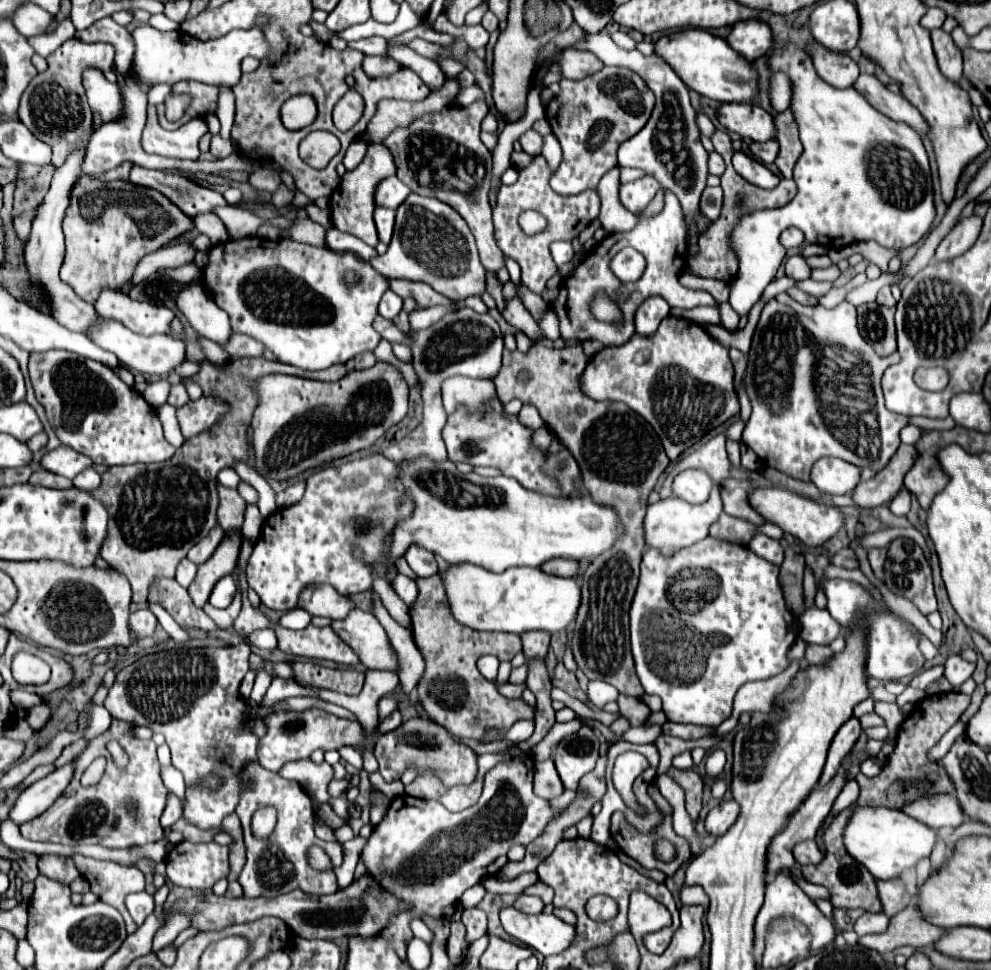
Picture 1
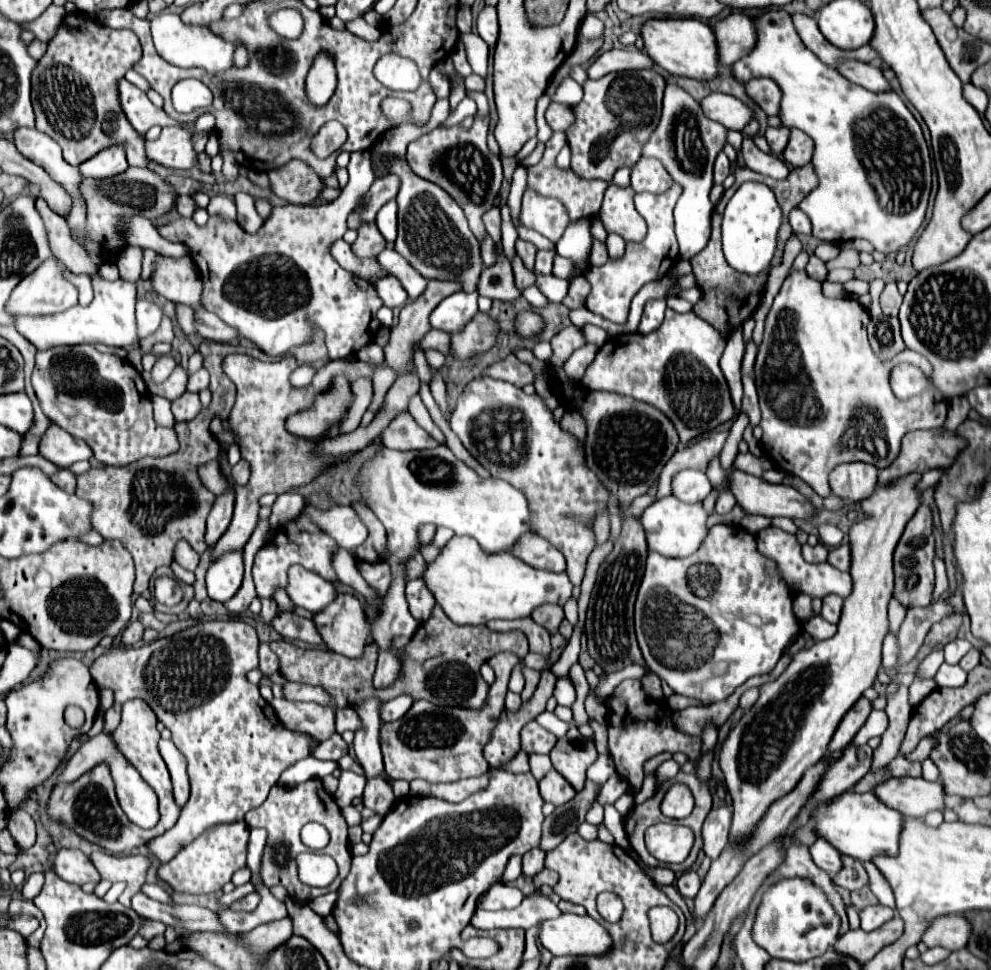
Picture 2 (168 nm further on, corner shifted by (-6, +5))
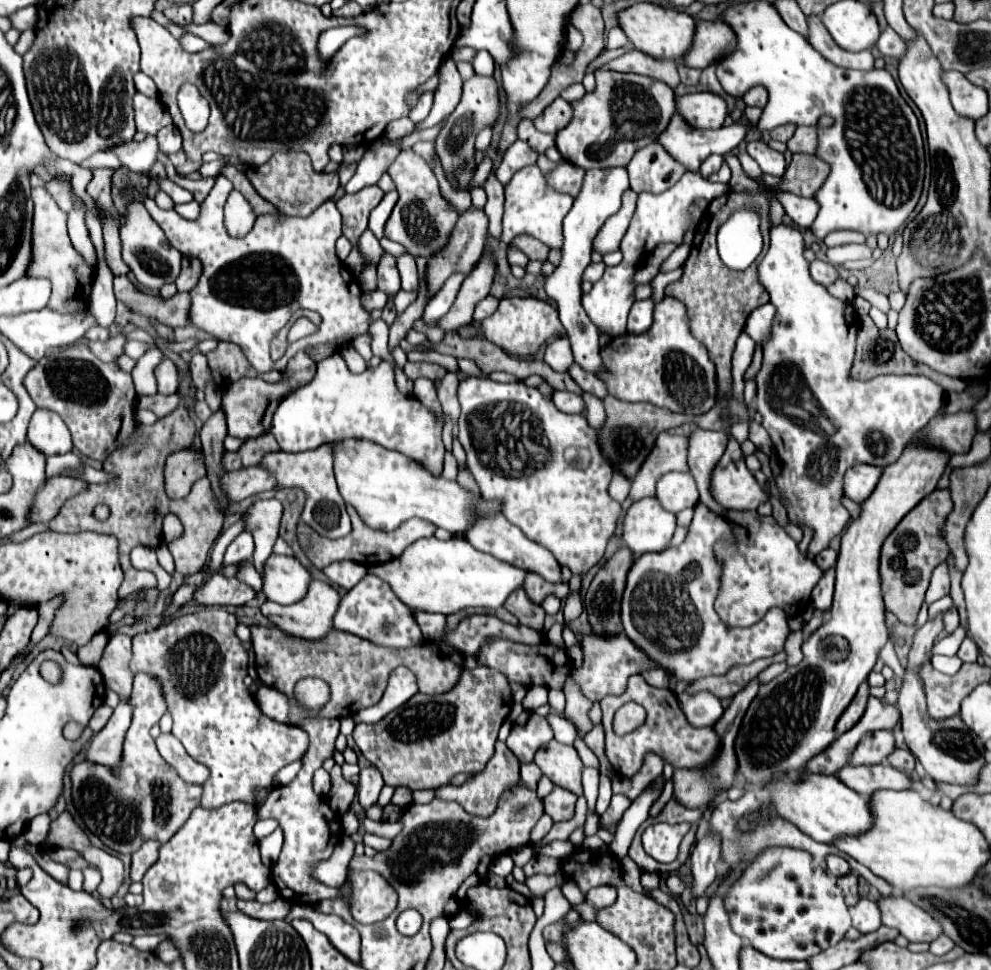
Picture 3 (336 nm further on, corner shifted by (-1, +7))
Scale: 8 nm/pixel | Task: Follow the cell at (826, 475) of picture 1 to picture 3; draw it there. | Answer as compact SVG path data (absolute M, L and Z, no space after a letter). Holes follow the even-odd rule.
M853 465L845 473L845 495L855 503L863 503L881 479L883 469L873 465Z

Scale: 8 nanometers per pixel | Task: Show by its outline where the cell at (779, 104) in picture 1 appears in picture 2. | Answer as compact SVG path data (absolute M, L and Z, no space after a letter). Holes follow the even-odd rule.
M760 77L760 79L752 79L746 83L746 93L768 113L780 113L780 87L768 79L768 77Z

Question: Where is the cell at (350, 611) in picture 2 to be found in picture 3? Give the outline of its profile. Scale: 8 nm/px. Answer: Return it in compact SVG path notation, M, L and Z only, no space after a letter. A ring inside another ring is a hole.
M311 579L311 587L307 591L307 595L293 605L279 605L273 601L265 601L261 605L261 613L273 623L277 625L281 631L295 635L295 637L303 637L303 639L321 639L329 633L329 629L333 627L333 615L337 611L339 605L339 593L325 581L317 581Z

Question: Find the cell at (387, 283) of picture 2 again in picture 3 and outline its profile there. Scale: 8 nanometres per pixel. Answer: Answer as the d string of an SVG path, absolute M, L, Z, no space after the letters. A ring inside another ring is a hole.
M383 253L377 263L377 275L379 275L379 289L385 293L397 293L401 289L399 271L397 271L397 259L391 253Z

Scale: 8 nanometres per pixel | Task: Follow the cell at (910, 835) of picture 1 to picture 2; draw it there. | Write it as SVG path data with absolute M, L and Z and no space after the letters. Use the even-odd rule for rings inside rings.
M842 793L830 805L822 805L814 811L816 833L830 841L842 855L854 857L858 861L872 861L874 857L888 855L894 857L900 847L900 833L904 827L904 815L896 813L884 805L874 793Z

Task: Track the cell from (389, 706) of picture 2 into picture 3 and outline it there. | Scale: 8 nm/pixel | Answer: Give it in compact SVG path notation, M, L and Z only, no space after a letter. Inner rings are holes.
M397 667L393 673L391 673L391 679L389 679L389 687L383 695L383 699L369 707L369 709L363 709L359 711L353 721L355 723L377 723L381 721L387 713L391 713L393 709L401 707L405 701L409 701L415 693L417 693L417 679L415 675L407 669L407 667Z

